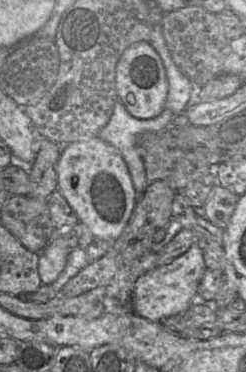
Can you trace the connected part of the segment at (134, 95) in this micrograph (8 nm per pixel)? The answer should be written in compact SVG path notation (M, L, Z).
M150 42L133 43L123 51L116 65L115 83L118 100L133 117L150 119L165 109L169 87L166 70Z

